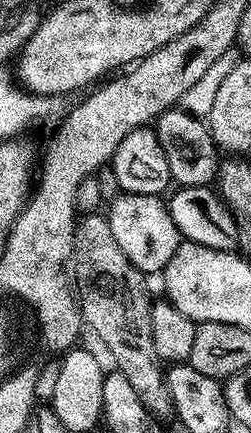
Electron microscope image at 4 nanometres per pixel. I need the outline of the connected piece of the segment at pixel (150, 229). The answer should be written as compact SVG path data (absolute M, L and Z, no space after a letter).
M121 192L114 202L108 203L107 217L119 248L123 248L130 264L146 276L160 275L183 241L179 228L175 228L175 220L171 220L166 199L156 194Z

